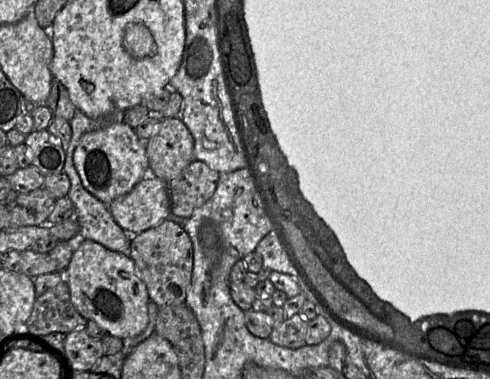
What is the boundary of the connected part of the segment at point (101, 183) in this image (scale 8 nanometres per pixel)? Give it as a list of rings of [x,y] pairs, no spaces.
[[[123,122],[82,135],[74,151],[73,161],[83,187],[106,205],[130,192],[150,173],[146,142],[140,140],[134,129]]]

